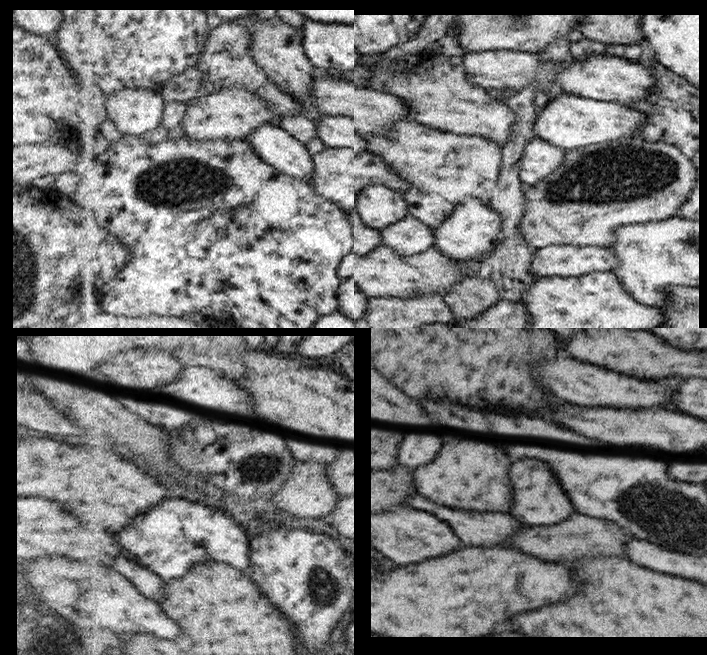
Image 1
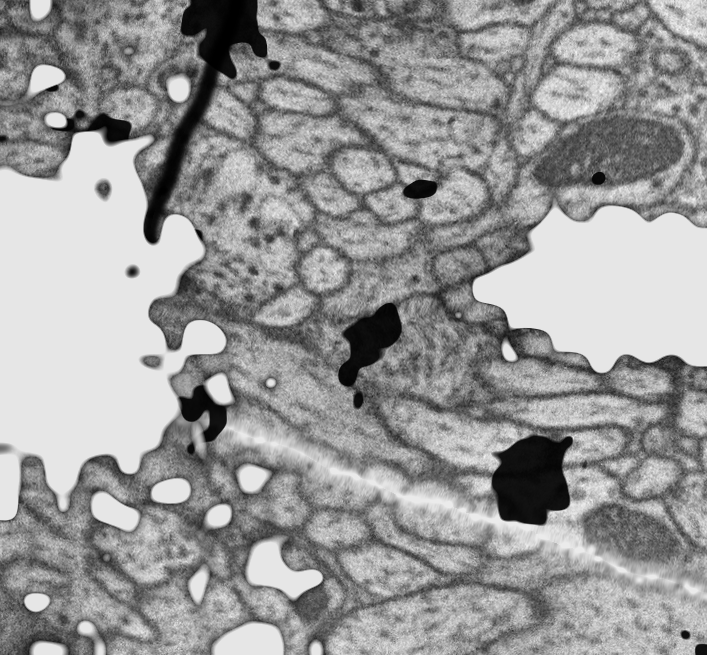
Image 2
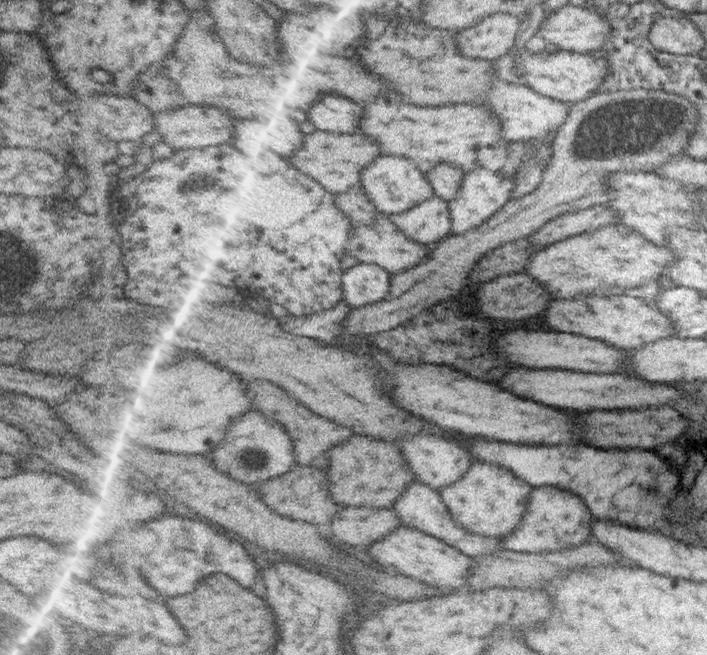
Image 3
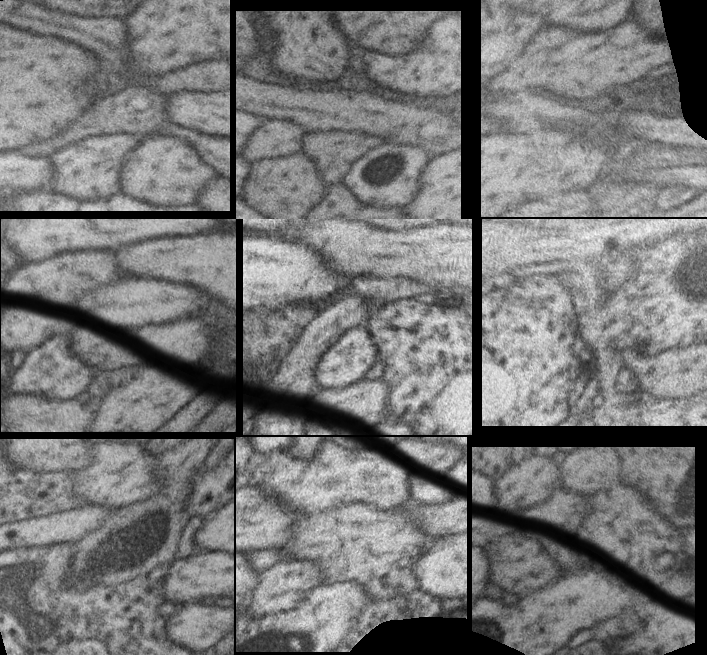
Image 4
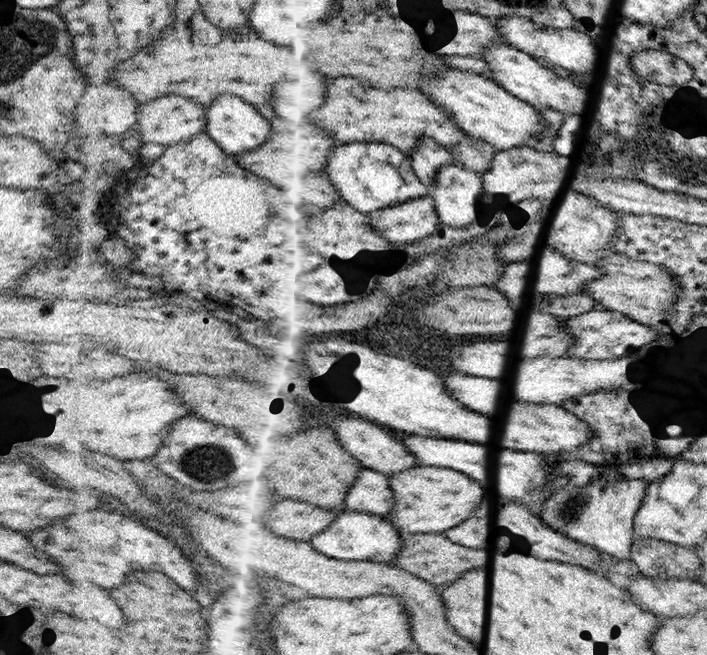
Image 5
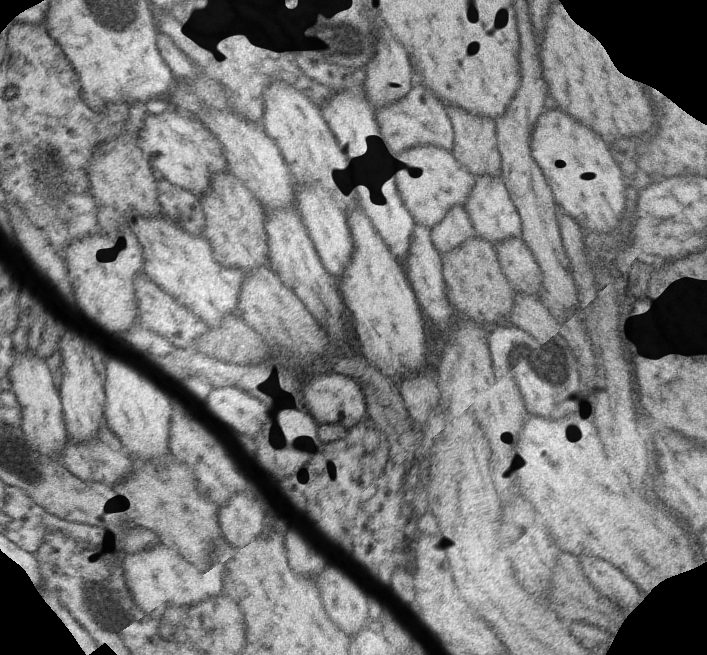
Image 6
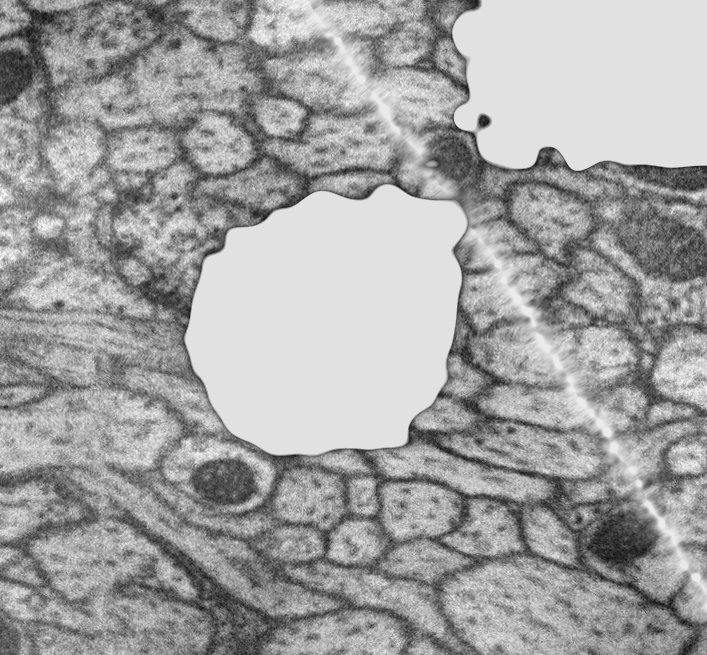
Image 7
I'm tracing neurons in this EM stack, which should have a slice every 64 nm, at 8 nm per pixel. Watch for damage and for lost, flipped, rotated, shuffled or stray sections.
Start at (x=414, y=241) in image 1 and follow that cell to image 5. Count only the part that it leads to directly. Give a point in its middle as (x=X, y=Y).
(x=413, y=221)

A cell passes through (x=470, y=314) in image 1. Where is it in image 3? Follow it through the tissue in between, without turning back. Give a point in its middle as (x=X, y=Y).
(x=510, y=259)

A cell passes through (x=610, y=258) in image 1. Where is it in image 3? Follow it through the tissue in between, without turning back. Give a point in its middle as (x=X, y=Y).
(x=562, y=227)

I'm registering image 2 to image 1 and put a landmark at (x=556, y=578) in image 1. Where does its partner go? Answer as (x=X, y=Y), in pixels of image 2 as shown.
(x=544, y=607)

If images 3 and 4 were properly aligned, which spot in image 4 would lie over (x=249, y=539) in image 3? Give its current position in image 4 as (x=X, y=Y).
(x=370, y=98)

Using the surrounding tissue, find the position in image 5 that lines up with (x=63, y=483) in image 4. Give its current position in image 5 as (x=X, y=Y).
(x=655, y=247)

